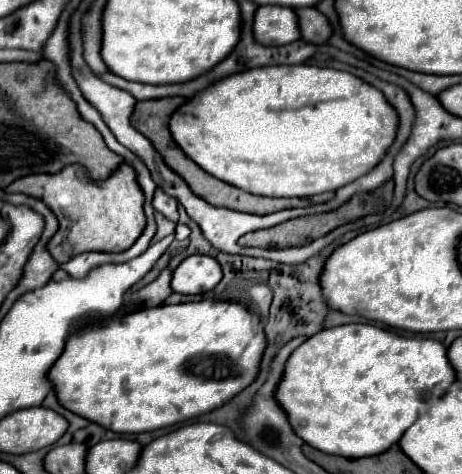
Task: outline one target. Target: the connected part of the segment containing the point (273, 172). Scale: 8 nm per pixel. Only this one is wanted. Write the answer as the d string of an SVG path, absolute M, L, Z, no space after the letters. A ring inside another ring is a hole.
M271 65L271 67L261 67L261 69L249 69L245 73L235 73L229 75L217 83L213 83L209 89L203 89L197 93L193 99L189 99L179 111L169 121L171 135L179 143L179 147L191 157L199 167L203 167L207 173L215 175L217 179L235 185L247 193L253 195L265 195L265 197L311 197L327 191L337 191L339 187L345 187L347 183L353 183L355 179L367 175L381 157L385 157L385 151L393 145L393 139L397 137L397 111L389 107L389 101L377 87L365 83L353 73L347 71L337 71L329 67L315 67L315 65Z

